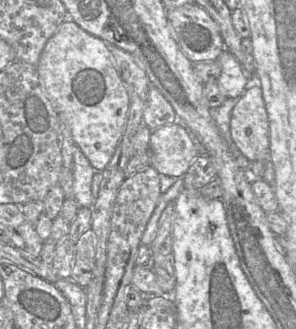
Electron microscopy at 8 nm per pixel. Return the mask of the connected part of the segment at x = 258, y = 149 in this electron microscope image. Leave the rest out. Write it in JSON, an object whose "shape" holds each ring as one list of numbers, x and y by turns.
{"shape":[[260,86,246,89,230,119,232,147,249,162,269,159,269,122]]}

